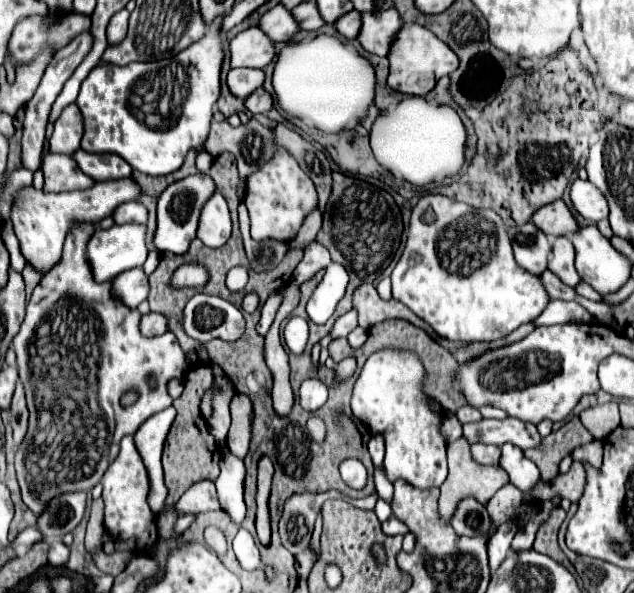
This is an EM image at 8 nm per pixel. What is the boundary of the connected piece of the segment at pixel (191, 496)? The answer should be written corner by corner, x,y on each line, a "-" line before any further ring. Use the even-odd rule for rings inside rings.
208,479
194,483
176,503
176,511
180,515
204,513
204,511
216,511
216,509
220,509
216,485
214,485
214,481
208,481

